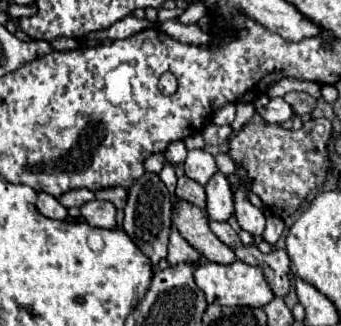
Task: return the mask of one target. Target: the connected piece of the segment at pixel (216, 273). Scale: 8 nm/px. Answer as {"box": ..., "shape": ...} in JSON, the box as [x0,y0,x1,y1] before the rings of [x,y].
{"box":[193,260,275,308],"shape":[[[241,260],[223,266],[223,264],[201,264],[195,268],[193,272],[193,280],[199,286],[199,290],[205,294],[205,300],[209,304],[221,304],[221,306],[251,306],[251,308],[261,308],[265,304],[269,304],[275,296],[271,292],[271,288],[267,286],[261,268],[249,266]]]}

